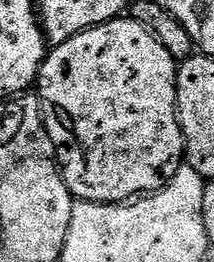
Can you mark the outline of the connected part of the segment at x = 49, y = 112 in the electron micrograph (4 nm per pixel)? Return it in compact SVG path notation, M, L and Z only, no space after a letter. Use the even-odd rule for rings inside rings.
M120 18L113 22L105 22L101 26L93 26L69 38L69 42L48 51L43 65L39 68L37 95L43 106L43 124L55 147L55 159L59 161L59 166L63 170L63 180L75 200L88 200L94 204L126 204L138 197L158 192L171 181L173 174L177 174L179 165L185 160L185 149L183 131L177 114L176 71L177 61L169 54L169 50L165 50L165 46L161 46L161 42L157 42L157 38L153 38L153 34L149 34L149 30L141 26L141 22L130 18Z

